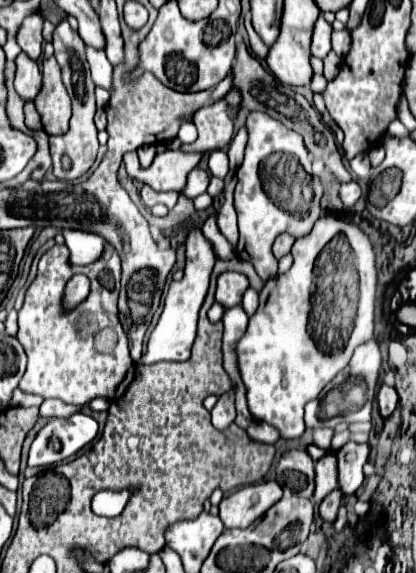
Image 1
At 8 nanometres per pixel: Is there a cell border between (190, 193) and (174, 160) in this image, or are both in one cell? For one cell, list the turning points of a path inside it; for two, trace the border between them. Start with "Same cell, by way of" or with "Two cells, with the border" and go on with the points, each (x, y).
Two cells, with the border (181, 192), (183, 190), (183, 187), (185, 187), (186, 185), (188, 174), (190, 174), (190, 172), (195, 167), (198, 166)

